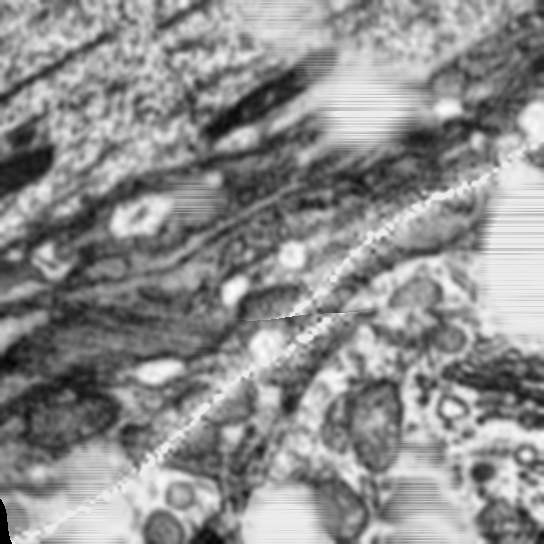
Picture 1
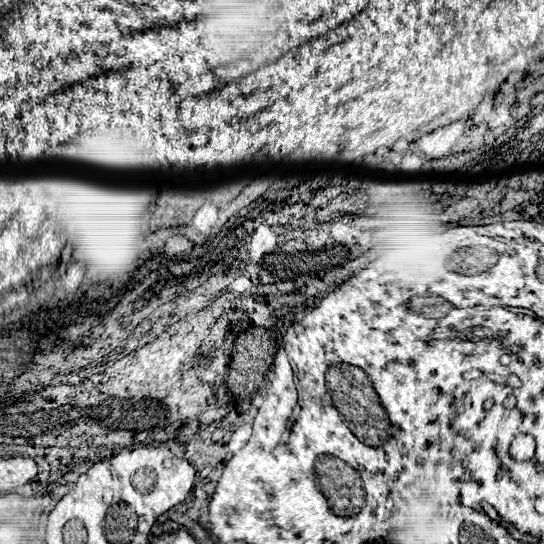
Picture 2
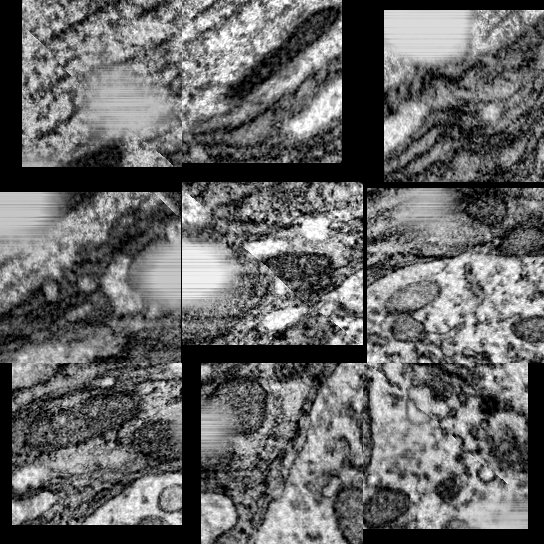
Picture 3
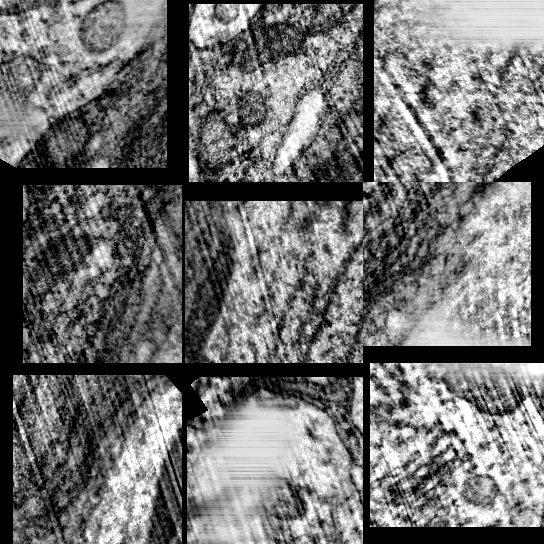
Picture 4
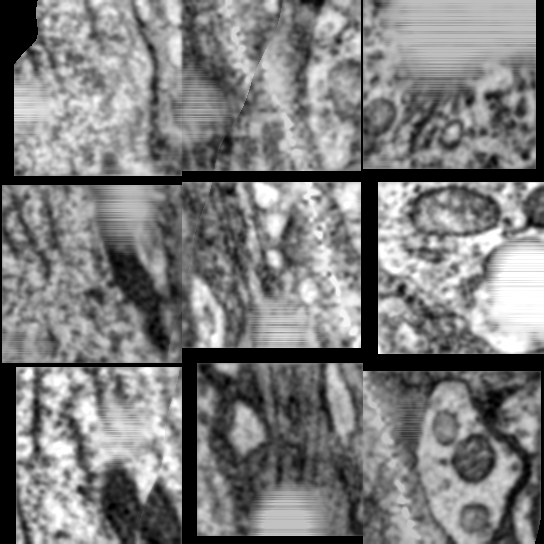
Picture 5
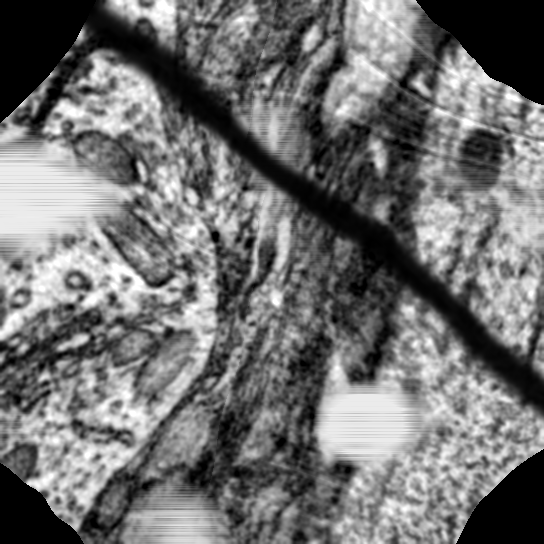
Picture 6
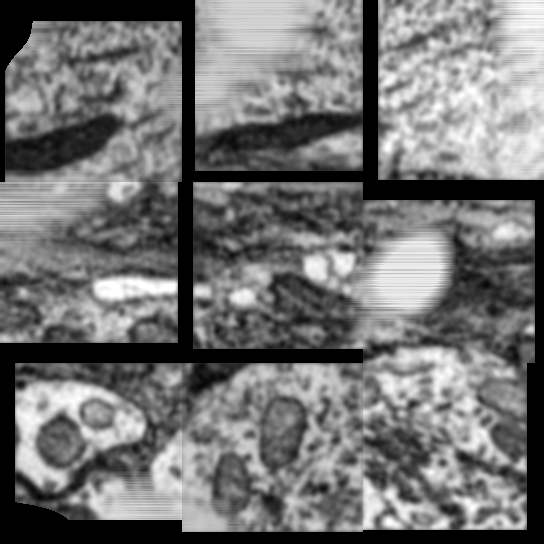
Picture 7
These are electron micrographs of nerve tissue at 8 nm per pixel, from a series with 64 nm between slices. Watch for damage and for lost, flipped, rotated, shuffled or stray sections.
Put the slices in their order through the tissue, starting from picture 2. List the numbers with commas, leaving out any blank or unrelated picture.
2, 4, 7, 5, 1, 3, 6

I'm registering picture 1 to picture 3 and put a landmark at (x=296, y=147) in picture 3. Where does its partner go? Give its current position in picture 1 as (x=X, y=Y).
(x=296, y=173)

